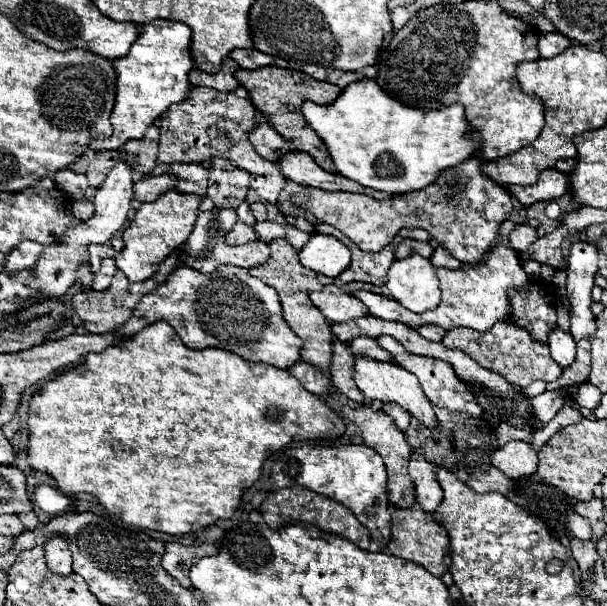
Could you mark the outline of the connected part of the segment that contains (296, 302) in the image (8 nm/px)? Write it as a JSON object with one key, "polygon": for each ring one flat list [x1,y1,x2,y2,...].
{"polygon":[[282,238,272,240,270,242,270,250,272,250,270,260,260,264,260,266,256,266,256,268,250,268,250,274,260,278,264,284,276,288,276,292,280,296,280,304,282,304,282,316,284,316,286,324,296,332,296,336,304,344,302,350,300,350,302,360,328,374,328,364,332,360,332,332,330,332,330,324,322,316,322,312,308,298,308,292,310,290,320,290,322,284,318,282,316,272,312,272,310,268,304,268,298,262,296,250,286,240,282,240]]}

